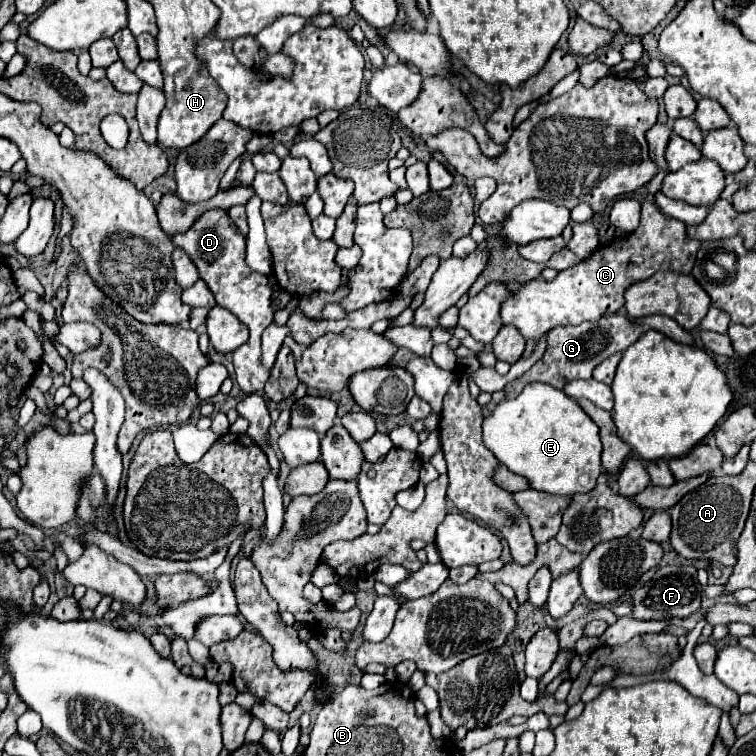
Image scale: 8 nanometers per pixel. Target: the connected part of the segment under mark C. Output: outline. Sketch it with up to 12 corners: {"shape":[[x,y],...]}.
{"shape":[[645,201],[641,225],[501,307],[539,339],[623,307],[657,271],[691,273],[701,241]]}

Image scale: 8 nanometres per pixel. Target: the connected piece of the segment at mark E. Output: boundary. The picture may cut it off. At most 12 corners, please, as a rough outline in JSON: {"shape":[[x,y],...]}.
{"shape":[[545,383],[501,401],[483,443],[553,495],[603,471],[599,428]]}

